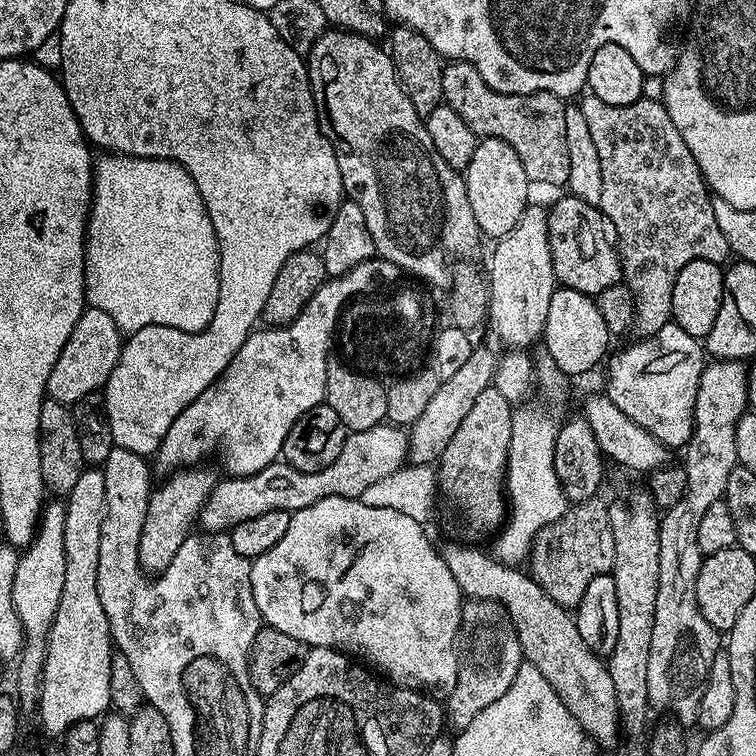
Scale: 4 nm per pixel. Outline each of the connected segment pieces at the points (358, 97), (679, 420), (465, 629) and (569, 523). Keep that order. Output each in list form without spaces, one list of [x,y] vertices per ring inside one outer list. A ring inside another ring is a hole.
[[[326,30],[314,42],[314,46],[306,54],[306,63],[308,65],[308,80],[314,86],[314,95],[316,97],[316,111],[320,118],[320,128],[328,141],[332,144],[334,154],[338,158],[338,170],[342,174],[342,186],[344,187],[345,197],[358,206],[362,206],[362,215],[366,217],[366,226],[370,229],[370,238],[374,238],[374,246],[377,253],[383,259],[394,262],[399,268],[411,274],[413,277],[420,278],[424,276],[440,276],[444,272],[444,263],[451,256],[454,258],[468,258],[471,252],[479,246],[482,241],[482,233],[478,222],[474,222],[474,210],[470,210],[470,198],[466,194],[464,177],[455,168],[451,168],[442,154],[434,150],[434,142],[430,142],[427,123],[414,110],[410,98],[402,90],[400,80],[396,77],[394,62],[387,51],[379,48],[375,39],[359,36],[356,32],[346,32],[343,30]]]
[[[670,322],[653,336],[635,342],[637,344],[622,349],[612,361],[607,361],[606,395],[630,422],[654,434],[665,448],[683,449],[692,436],[696,391],[706,363],[701,341]]]
[[[469,599],[460,610],[460,626],[458,682],[446,696],[446,720],[456,730],[470,726],[474,717],[482,714],[490,702],[498,702],[498,698],[510,690],[514,674],[518,674],[521,664],[525,663],[524,651],[520,649],[516,631],[508,623],[504,609],[497,601]]]
[[[600,498],[573,503],[562,518],[540,529],[534,538],[530,575],[563,608],[575,610],[582,602],[582,594],[586,594],[586,586],[594,578],[611,573],[616,551],[608,510],[609,505],[603,504]]]

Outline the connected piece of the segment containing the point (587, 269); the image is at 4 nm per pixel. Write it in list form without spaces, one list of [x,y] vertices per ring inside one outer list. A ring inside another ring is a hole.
[[[564,194],[564,197],[556,205],[551,205],[548,208],[548,241],[550,242],[552,269],[556,275],[557,285],[570,290],[578,290],[582,294],[595,298],[602,290],[606,290],[606,286],[621,283],[620,253],[615,243],[610,239],[604,213],[597,205],[587,204],[582,202],[582,198]]]

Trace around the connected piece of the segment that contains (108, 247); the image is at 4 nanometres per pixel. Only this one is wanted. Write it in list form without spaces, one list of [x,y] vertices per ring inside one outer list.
[[[104,154],[95,161],[92,169],[92,202],[88,209],[88,226],[84,230],[84,298],[91,307],[106,310],[110,318],[120,327],[121,333],[131,334],[142,330],[142,326],[166,328],[180,334],[200,332],[214,318],[220,293],[220,247],[210,222],[210,214],[198,194],[194,178],[175,160],[151,160],[141,156]]]

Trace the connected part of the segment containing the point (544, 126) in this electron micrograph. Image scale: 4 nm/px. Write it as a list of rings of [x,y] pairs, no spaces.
[[[453,60],[445,63],[442,74],[443,103],[451,106],[462,117],[462,122],[474,130],[477,138],[489,136],[507,142],[513,148],[514,154],[522,161],[522,170],[526,170],[526,178],[533,185],[536,184],[560,184],[567,185],[570,178],[570,154],[566,154],[566,116],[564,110],[565,101],[561,97],[549,92],[535,92],[529,96],[504,96],[495,92],[474,70],[472,64],[465,60]]]

